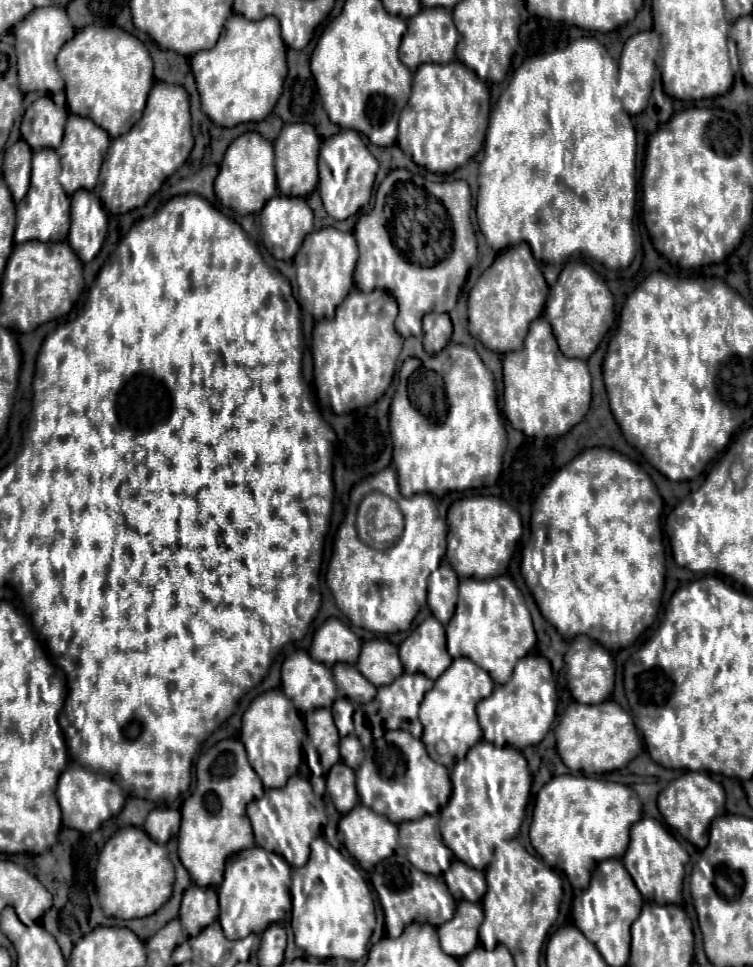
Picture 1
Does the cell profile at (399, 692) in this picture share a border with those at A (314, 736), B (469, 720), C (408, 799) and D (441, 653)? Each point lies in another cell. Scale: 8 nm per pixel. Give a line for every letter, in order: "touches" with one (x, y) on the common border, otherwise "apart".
A: apart
B: touches (418, 710)
C: touches (406, 730)
D: touches (421, 673)

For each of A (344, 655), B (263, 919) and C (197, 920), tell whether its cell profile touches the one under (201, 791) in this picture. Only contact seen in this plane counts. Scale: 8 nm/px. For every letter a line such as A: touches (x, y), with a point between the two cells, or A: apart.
A: apart
B: touches (226, 861)
C: touches (204, 886)

